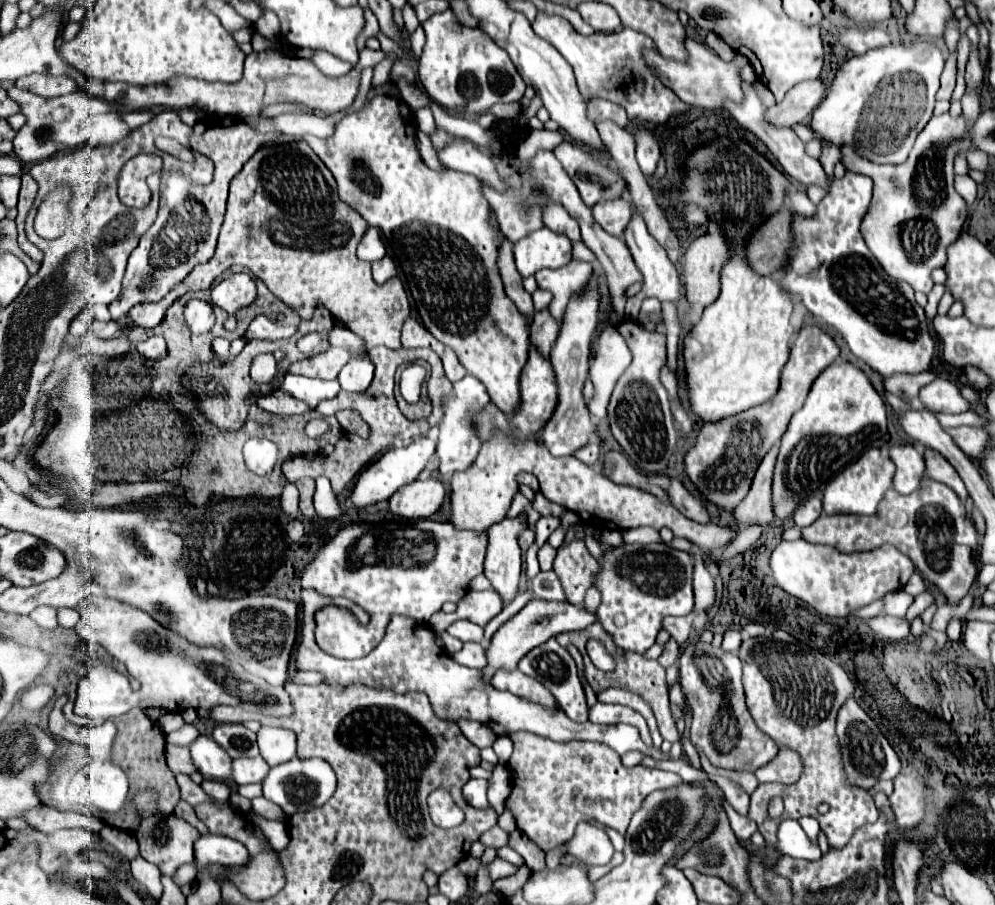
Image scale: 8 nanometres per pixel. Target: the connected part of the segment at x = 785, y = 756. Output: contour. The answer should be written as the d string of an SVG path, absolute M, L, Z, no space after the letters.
M779 748L779 754L775 756L775 760L757 768L755 776L757 776L759 784L767 784L767 782L795 784L801 776L801 760L795 754L795 750Z

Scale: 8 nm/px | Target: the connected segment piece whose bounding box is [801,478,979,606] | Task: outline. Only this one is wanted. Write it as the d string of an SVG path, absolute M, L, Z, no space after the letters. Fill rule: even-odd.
M923 478L919 490L909 496L889 490L873 516L821 514L821 518L811 526L801 528L801 536L811 544L829 544L841 552L863 552L883 544L893 544L913 560L929 584L935 584L949 606L957 606L963 600L977 576L977 530L951 488L929 478Z

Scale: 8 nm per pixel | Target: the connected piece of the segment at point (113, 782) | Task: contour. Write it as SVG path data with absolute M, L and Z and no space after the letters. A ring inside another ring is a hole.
M111 720L103 722L101 726L93 726L93 728L81 726L79 744L89 748L89 762L81 772L73 776L69 784L69 796L77 806L95 806L105 812L119 812L125 806L127 794L129 794L127 774L123 774L123 770L111 760L111 748L113 748L115 734L117 734L117 728L113 726Z

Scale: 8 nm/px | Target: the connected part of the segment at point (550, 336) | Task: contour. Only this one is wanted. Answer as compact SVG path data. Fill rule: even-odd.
M545 308L545 310L535 314L533 326L531 326L531 342L539 348L541 354L549 356L549 350L555 344L555 338L559 336L559 330L561 330L561 324Z

